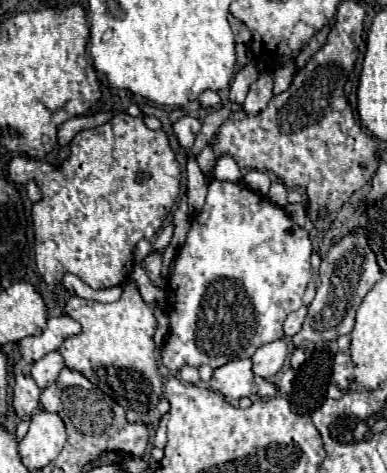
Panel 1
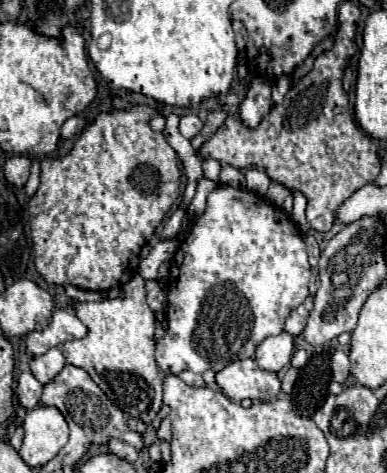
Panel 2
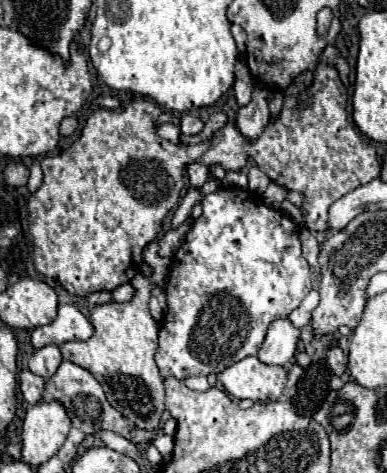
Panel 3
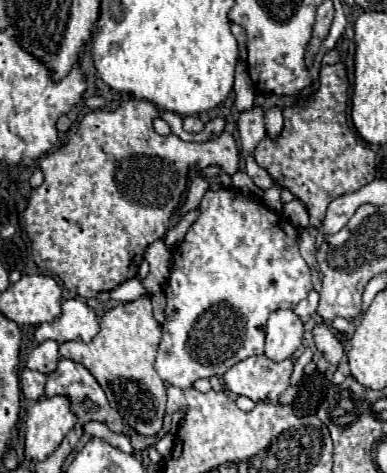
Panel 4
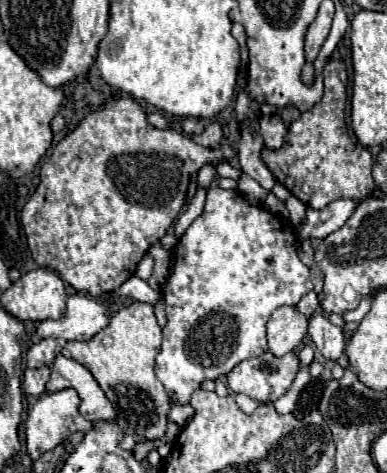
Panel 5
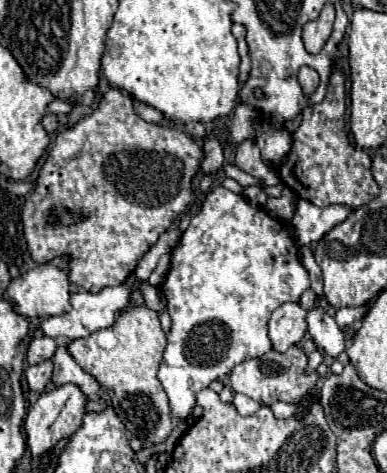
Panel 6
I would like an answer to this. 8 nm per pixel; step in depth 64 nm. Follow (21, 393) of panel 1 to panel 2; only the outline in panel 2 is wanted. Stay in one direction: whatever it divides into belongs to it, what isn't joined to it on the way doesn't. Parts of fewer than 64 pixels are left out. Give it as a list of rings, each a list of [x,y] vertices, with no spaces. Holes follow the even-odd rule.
[[[22,372],[18,376],[18,400],[24,408],[36,408],[42,396],[42,384],[32,376],[32,372]]]

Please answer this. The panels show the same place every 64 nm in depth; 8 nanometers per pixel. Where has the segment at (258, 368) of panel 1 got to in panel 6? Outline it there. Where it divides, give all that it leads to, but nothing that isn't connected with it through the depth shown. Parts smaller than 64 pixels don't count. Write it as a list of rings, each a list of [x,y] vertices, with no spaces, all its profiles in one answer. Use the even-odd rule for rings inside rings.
[[[288,302],[276,308],[268,322],[272,346],[278,352],[286,352],[292,344],[298,344],[306,334],[306,310],[300,304]]]

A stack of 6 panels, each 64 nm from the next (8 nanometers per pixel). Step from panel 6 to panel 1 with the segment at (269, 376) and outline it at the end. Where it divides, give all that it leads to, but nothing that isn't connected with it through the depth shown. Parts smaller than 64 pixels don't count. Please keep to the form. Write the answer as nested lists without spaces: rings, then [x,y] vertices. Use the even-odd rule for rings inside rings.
[[[232,360],[232,364],[224,364],[222,368],[214,370],[210,380],[210,388],[220,392],[226,400],[240,400],[244,396],[252,398],[270,398],[278,394],[276,384],[270,380],[256,376],[252,372],[252,360]]]

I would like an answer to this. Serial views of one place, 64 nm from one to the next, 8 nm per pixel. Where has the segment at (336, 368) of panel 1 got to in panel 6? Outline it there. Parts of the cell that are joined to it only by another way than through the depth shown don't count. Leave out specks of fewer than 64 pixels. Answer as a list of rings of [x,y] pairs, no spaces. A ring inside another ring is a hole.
[[[322,306],[310,308],[306,314],[306,322],[308,322],[308,334],[314,338],[314,342],[322,348],[324,354],[336,358],[340,352],[344,352],[342,328]]]

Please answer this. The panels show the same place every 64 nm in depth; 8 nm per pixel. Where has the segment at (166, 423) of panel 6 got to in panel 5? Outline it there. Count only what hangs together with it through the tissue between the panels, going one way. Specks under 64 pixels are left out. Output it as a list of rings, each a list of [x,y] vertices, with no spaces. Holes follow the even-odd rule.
[[[132,304],[122,308],[118,314],[110,318],[110,324],[90,340],[84,342],[68,342],[62,350],[64,356],[80,362],[84,368],[90,370],[90,374],[96,378],[100,388],[104,390],[106,398],[116,410],[116,420],[122,424],[128,432],[136,434],[138,440],[158,440],[164,438],[166,434],[166,424],[168,424],[168,412],[170,412],[170,398],[160,380],[154,374],[154,358],[160,350],[162,344],[162,328],[156,322],[154,308],[150,304]]]

